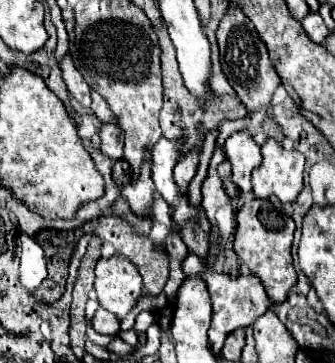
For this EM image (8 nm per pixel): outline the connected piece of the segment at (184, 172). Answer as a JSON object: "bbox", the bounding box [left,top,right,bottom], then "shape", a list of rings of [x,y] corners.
{"bbox":[174,148,200,192],"shape":[[[194,148],[186,157],[181,156],[174,168],[174,180],[182,192],[188,192],[188,184],[192,182],[199,163],[200,151]]]}

